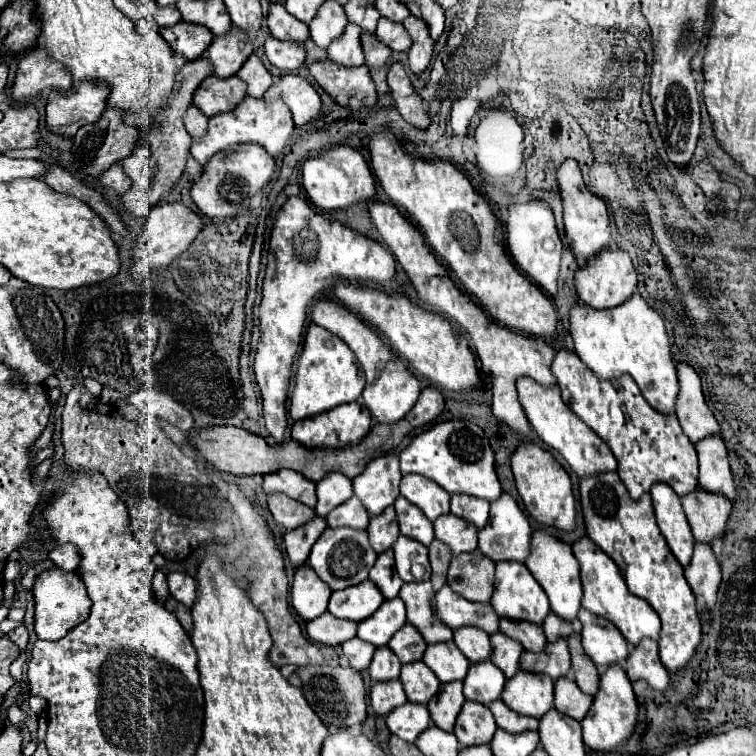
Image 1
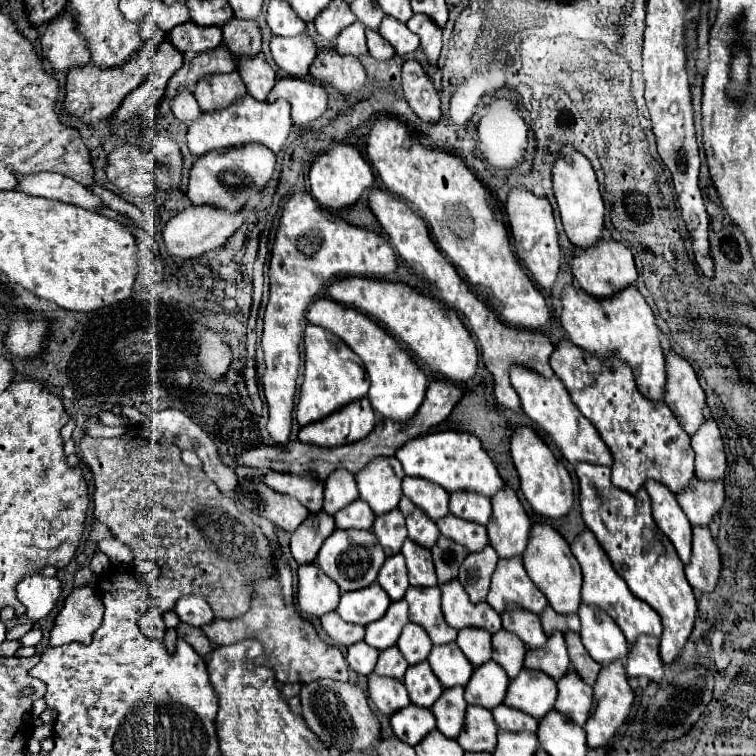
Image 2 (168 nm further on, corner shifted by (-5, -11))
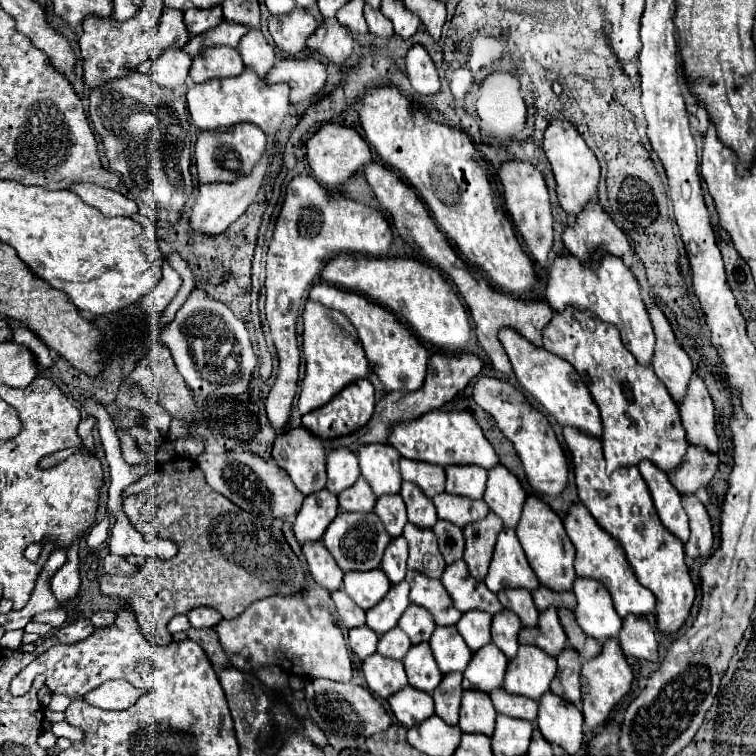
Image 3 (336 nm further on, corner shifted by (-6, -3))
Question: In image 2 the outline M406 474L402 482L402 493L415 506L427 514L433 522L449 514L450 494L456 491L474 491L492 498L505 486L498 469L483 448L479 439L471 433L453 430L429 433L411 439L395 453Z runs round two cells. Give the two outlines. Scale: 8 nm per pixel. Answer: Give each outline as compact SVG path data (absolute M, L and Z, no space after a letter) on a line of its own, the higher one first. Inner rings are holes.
M453 430L429 433L411 439L395 453L406 476L427 480L443 487L448 494L456 491L474 491L492 498L505 486L498 469L483 448L479 439L471 433L460 433Z
M406 476L402 482L402 493L415 506L427 514L433 522L449 514L450 494L443 487L427 480Z

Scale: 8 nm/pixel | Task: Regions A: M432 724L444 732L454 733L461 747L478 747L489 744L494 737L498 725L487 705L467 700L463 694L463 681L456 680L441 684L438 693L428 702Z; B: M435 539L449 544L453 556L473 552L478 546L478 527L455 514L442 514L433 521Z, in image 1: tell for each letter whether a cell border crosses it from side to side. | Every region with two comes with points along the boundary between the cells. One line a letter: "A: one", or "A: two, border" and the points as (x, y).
A: two, border (466, 699), (455, 717), (453, 732)
B: one

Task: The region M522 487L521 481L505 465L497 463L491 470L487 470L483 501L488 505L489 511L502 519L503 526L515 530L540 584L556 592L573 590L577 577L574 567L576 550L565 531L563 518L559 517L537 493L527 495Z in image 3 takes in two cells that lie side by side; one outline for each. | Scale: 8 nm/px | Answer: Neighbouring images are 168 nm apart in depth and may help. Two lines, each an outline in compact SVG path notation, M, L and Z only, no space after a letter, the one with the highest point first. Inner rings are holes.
M501 463L487 470L483 501L502 519L503 526L512 530L516 530L526 502L527 492L522 487L521 481Z
M537 493L527 495L515 533L540 584L556 592L573 590L577 577L574 567L574 544L565 531L563 518L559 517Z

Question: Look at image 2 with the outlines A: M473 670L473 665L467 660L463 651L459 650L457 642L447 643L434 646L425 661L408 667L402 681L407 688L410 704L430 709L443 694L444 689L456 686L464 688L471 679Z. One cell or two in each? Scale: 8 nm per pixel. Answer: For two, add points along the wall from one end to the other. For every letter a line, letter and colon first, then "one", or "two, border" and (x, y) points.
A: two, border (426, 660), (435, 677), (444, 688)

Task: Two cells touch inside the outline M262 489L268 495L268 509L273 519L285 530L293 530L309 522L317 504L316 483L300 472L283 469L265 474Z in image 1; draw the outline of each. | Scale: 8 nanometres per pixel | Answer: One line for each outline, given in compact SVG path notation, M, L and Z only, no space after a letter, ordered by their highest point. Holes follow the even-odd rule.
M283 469L265 474L263 480L261 487L267 495L274 492L282 492L312 509L317 504L316 483L308 480L300 472Z
M282 492L269 494L267 505L275 522L286 531L306 524L315 515L314 509Z

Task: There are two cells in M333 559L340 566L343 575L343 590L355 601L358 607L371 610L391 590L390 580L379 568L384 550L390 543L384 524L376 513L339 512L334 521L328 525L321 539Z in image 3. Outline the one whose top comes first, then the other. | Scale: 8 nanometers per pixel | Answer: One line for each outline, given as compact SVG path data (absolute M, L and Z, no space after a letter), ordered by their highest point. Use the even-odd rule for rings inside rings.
M339 512L334 521L328 525L321 539L341 571L357 572L376 570L380 566L384 550L390 543L384 524L376 513Z
M382 568L371 571L344 572L343 590L358 607L371 610L391 590L390 580Z

